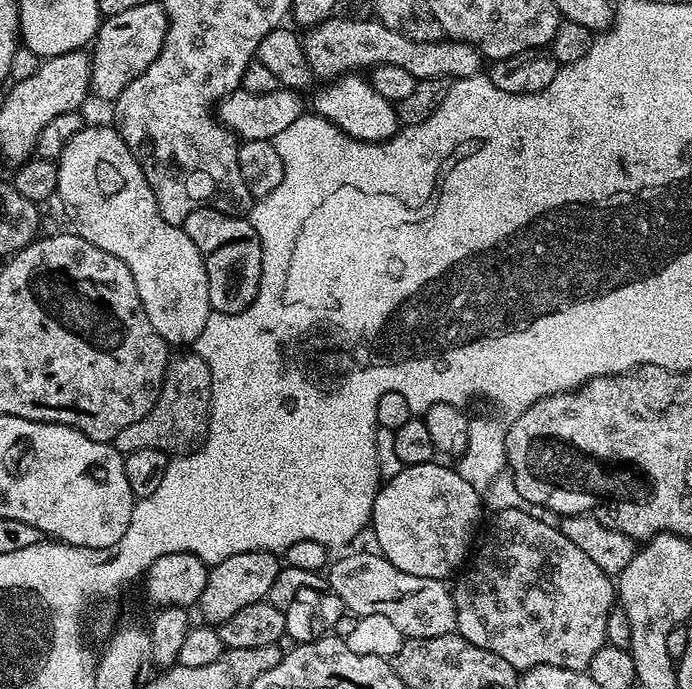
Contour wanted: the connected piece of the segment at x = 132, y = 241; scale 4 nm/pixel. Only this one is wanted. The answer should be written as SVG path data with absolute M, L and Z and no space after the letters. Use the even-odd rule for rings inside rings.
M86 126L81 132L74 134L70 142L66 142L66 150L62 150L56 169L56 196L64 203L64 212L72 219L71 227L76 235L98 246L98 250L106 250L106 254L114 254L122 262L126 262L126 270L134 274L134 286L138 286L138 298L142 298L142 306L146 310L146 318L150 318L150 326L154 326L154 330L162 334L169 346L195 345L198 334L202 334L202 326L206 326L206 318L212 312L204 256L184 233L181 225L171 224L166 222L166 218L162 218L158 202L154 198L154 190L150 190L144 171L128 153L128 147L122 142L120 133L112 126Z

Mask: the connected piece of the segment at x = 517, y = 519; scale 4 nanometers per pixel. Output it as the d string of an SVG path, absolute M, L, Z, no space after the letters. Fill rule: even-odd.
M522 509L502 510L495 513L492 518L488 529L484 532L484 541L481 542L476 554L474 552L471 555L470 561L463 569L464 574L457 584L454 584L452 597L456 607L456 632L474 642L474 646L482 646L482 650L490 650L498 654L498 658L506 658L506 662L510 662L510 666L514 666L517 670L558 666L575 672L585 671L590 666L590 658L594 658L594 654L598 654L598 650L606 643L606 618L614 606L613 577L598 570L594 561L587 554L582 554L582 550L578 550L578 546L574 546L574 542L570 542L570 538L566 538L566 534L562 534L555 523L538 522L538 519L532 518Z

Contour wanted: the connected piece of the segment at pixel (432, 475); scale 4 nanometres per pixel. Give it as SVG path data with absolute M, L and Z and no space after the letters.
M433 460L420 465L403 467L396 477L387 479L380 491L376 493L370 526L378 536L381 555L384 555L398 570L422 578L444 580L457 567L458 570L467 559L469 553L467 545L472 540L482 510L484 511L484 500L479 489L466 482L457 469L450 469Z

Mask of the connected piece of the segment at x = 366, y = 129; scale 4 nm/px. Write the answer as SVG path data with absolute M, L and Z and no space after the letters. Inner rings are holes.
M345 74L337 76L335 80L320 86L320 89L313 94L312 100L310 96L310 108L313 113L322 118L326 118L334 126L338 126L340 131L345 132L350 138L355 140L371 140L373 142L383 142L389 140L395 134L395 126L398 123L397 109L394 107L393 101L382 98L382 94L378 94L378 90L372 88L371 83L367 79L364 80L360 74Z

